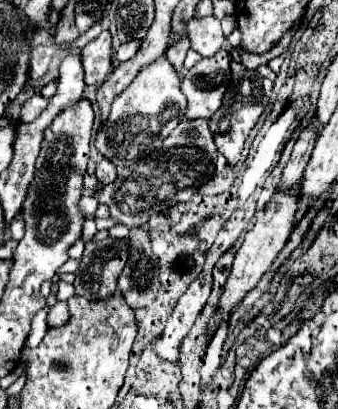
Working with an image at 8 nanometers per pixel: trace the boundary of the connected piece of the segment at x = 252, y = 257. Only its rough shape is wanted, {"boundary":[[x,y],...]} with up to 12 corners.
{"boundary":[[299,188],[275,194],[235,254],[213,336],[287,244]]}

